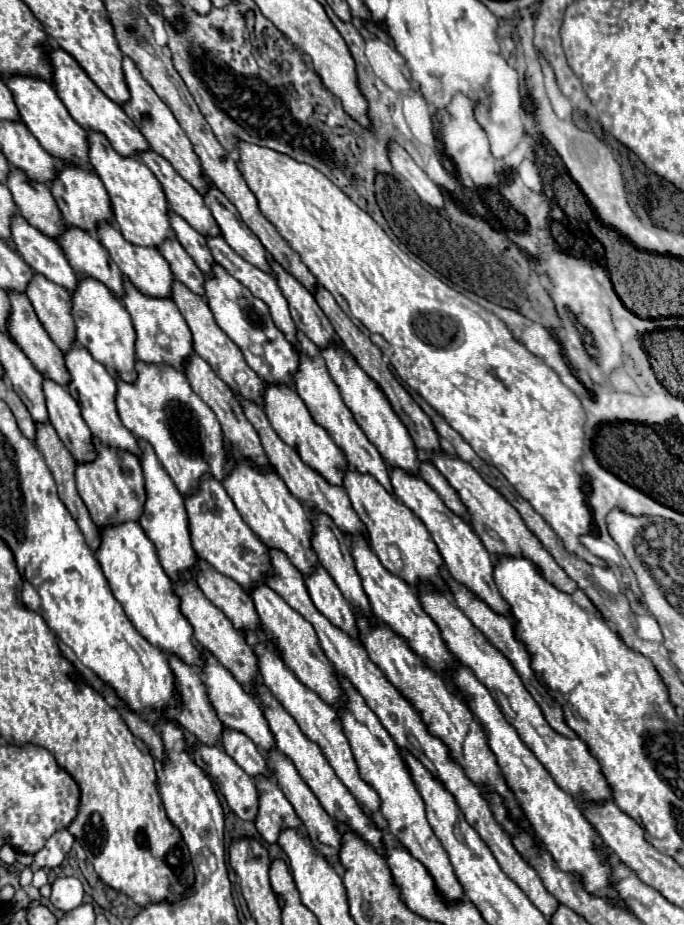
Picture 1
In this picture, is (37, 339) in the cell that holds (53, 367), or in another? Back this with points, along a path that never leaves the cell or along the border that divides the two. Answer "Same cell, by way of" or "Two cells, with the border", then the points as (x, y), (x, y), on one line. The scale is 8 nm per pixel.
Same cell, by way of (47, 347)

